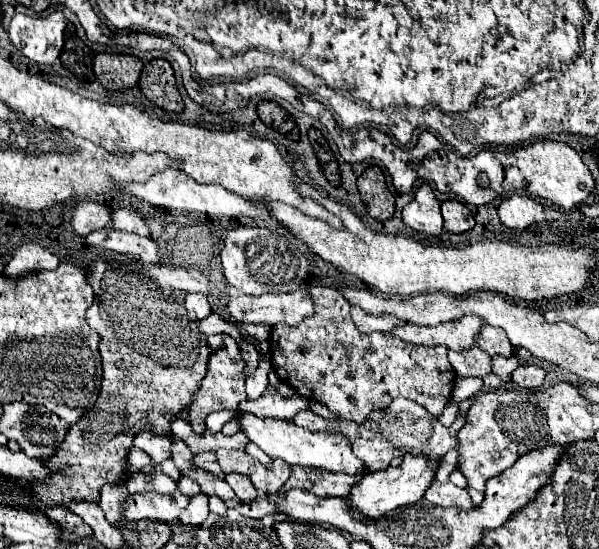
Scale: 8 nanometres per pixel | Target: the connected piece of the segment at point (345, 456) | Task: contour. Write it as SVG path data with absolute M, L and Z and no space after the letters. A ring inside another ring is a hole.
M243 413L239 417L243 433L257 443L271 459L283 459L289 465L301 465L301 467L315 467L315 469L325 469L329 473L347 473L347 475L357 475L357 473L367 473L367 465L361 463L353 451L349 441L341 437L339 433L313 433L309 429L297 427L291 421L279 421L279 419L261 419L251 413Z

